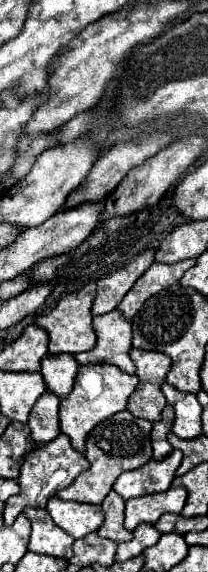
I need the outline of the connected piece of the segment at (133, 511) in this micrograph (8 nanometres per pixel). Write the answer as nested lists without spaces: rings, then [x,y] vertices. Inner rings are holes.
[[[170,487],[164,493],[144,495],[126,501],[126,529],[136,529],[140,523],[150,523],[160,519],[164,513],[180,513],[186,503],[184,487]]]

